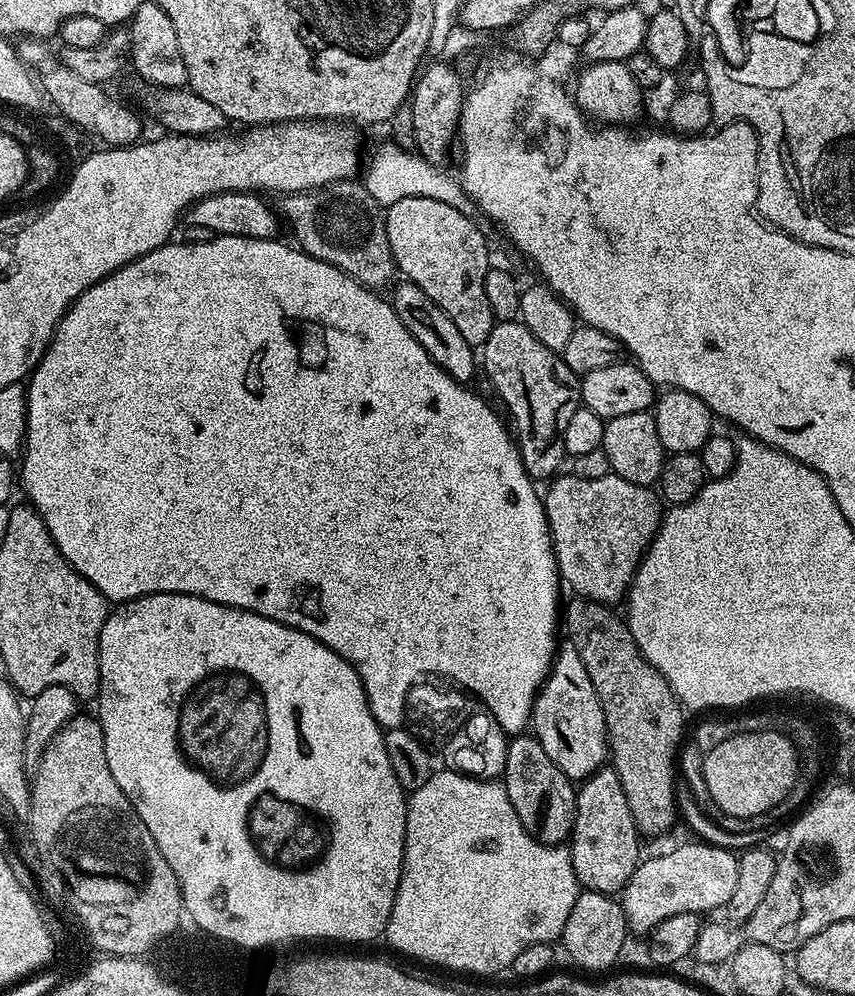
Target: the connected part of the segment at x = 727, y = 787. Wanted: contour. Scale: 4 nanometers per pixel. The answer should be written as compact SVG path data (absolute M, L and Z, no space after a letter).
M759 730L755 732L740 732L728 738L709 752L703 753L704 788L708 796L728 816L736 820L755 821L758 814L770 811L778 802L786 798L786 794L794 786L797 775L802 768L802 760L793 744L793 737L774 731Z

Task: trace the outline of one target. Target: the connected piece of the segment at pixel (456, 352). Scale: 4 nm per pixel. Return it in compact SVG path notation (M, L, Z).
M409 280L401 281L402 283L390 295L390 303L395 312L399 316L399 320L403 322L414 338L423 347L430 358L440 368L446 370L451 377L460 383L466 384L478 370L478 362L474 360L475 349L473 345L466 342L466 338L462 337L454 322L447 318L445 312L430 297L425 294L425 291L418 287L415 283Z

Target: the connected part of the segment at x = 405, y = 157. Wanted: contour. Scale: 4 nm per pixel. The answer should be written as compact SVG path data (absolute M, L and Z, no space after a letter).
M380 144L373 150L369 160L367 157L366 167L362 172L362 183L376 203L387 206L402 202L402 198L435 198L437 202L446 202L458 210L468 212L470 201L459 179L455 175L446 176L443 167L431 164L419 154L409 152L396 144Z

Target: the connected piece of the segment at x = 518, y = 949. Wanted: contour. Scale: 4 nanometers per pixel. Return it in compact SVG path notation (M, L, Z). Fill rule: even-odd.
M451 770L433 771L432 777L418 790L408 796L406 810L406 838L404 839L404 865L400 871L400 885L394 898L394 906L390 910L390 918L386 929L388 944L396 952L404 956L413 956L416 960L425 960L428 964L437 964L440 968L453 968L456 972L473 972L476 978L488 978L495 972L511 969L514 958L526 950L531 944L552 944L559 941L564 934L566 918L570 918L570 910L574 910L574 902L582 891L578 878L574 874L572 854L567 847L555 844L543 844L518 822L518 814L510 802L510 794L506 794L503 783L499 779L475 780L473 776L463 776Z

